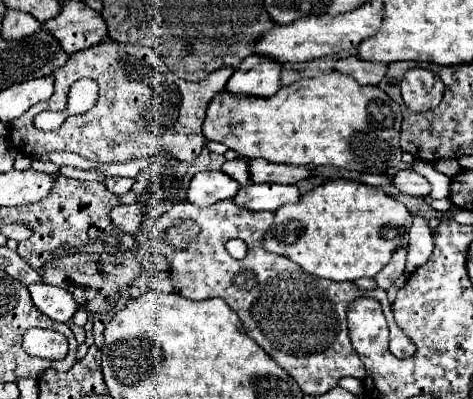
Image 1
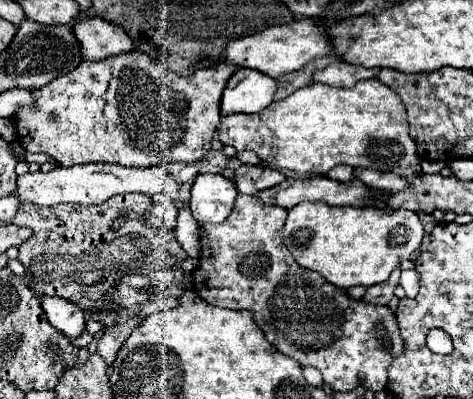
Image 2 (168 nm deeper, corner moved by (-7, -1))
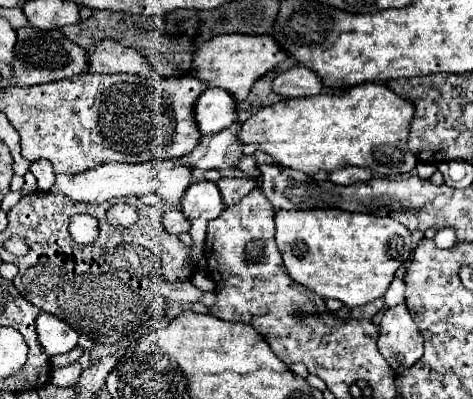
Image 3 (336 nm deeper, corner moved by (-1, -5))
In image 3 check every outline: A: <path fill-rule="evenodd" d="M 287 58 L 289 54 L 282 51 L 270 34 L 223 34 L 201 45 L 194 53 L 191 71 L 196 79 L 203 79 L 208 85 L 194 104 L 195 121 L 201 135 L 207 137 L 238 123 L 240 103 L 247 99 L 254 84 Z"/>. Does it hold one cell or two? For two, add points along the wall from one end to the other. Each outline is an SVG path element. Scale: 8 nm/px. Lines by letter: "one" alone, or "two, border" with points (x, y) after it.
A: two, border (208, 89), (214, 86), (222, 87), (239, 103)

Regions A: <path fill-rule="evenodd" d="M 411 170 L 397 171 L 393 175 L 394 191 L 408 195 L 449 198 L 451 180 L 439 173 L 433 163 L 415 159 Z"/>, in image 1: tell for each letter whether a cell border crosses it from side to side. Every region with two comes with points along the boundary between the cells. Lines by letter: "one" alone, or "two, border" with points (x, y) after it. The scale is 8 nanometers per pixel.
A: two, border (410, 170), (421, 174), (430, 183), (431, 194)

